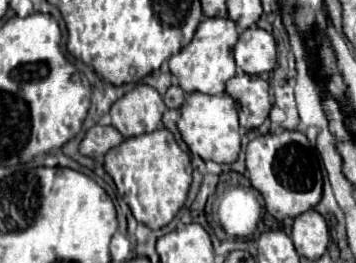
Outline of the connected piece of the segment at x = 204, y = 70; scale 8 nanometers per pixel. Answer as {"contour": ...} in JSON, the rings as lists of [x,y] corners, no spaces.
{"contour":[[[221,17],[203,19],[195,31],[193,41],[169,59],[171,73],[177,77],[181,89],[189,93],[199,91],[207,95],[223,93],[225,83],[235,75],[235,59],[231,57],[231,51],[237,39],[239,39],[239,31],[231,19],[221,19]]]}

